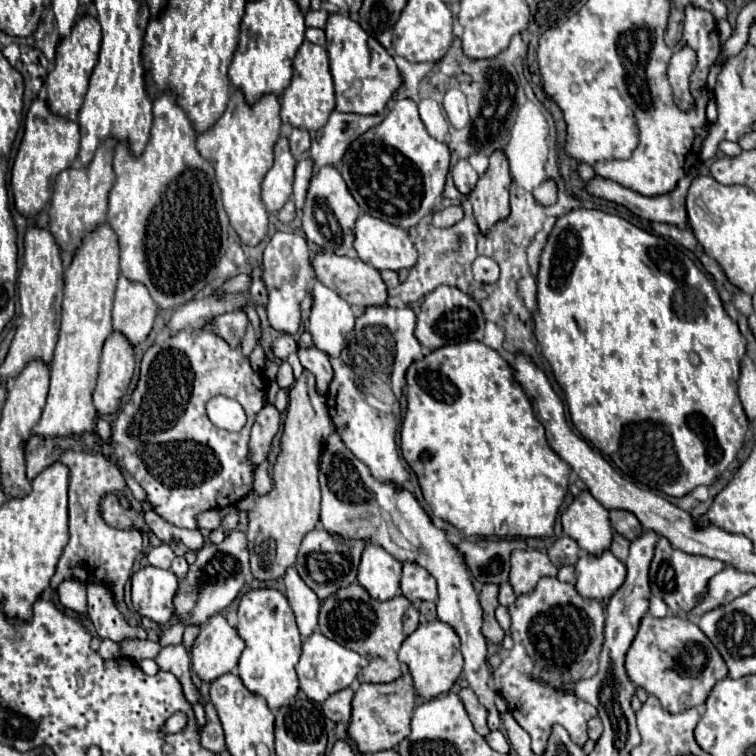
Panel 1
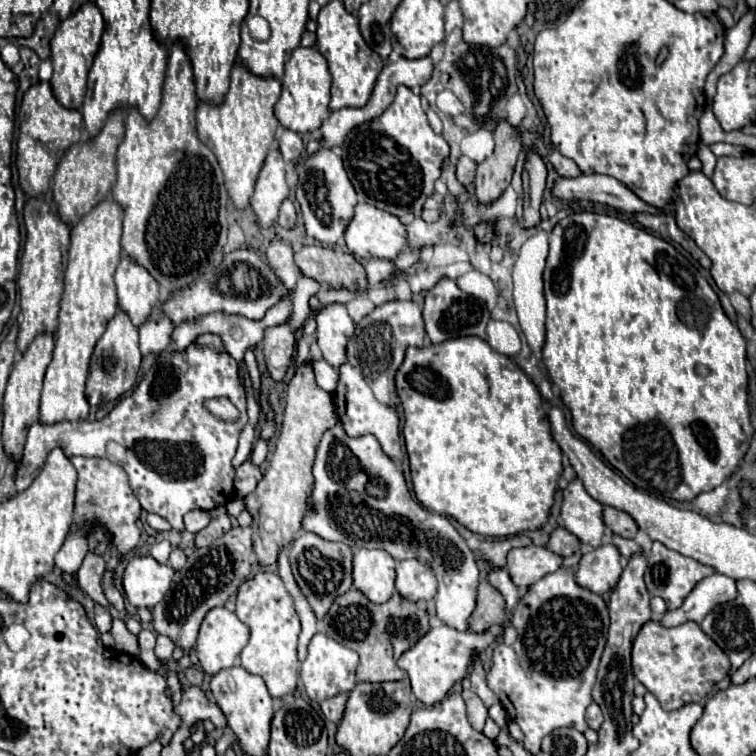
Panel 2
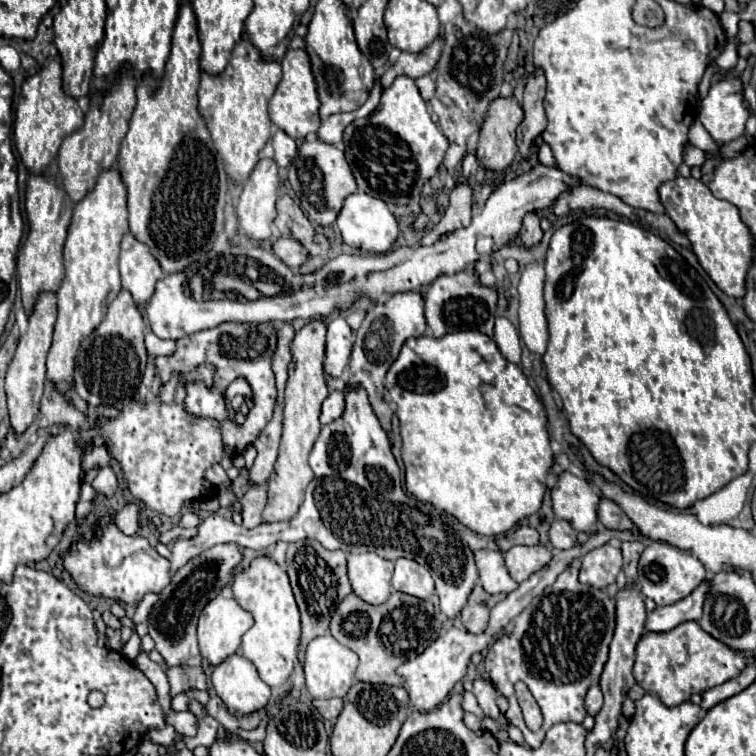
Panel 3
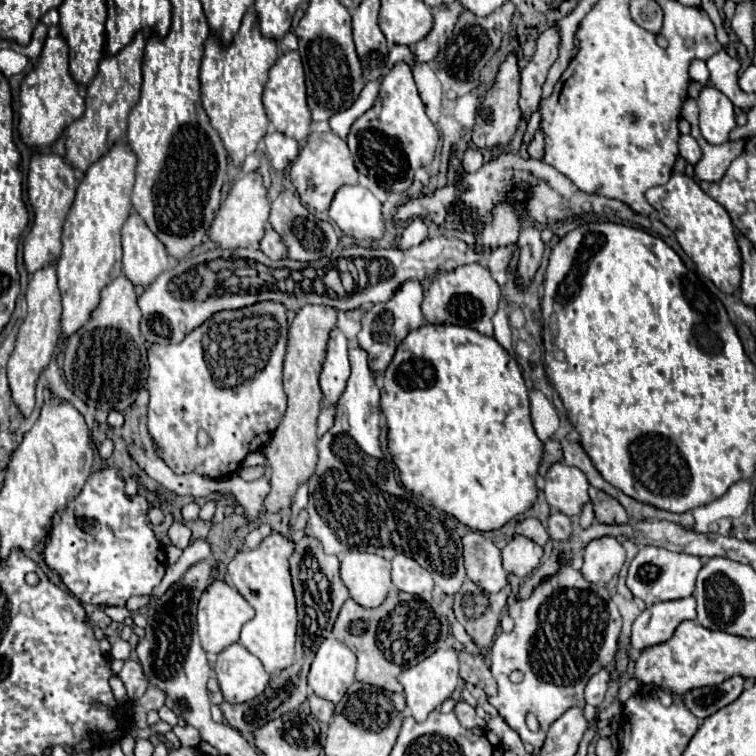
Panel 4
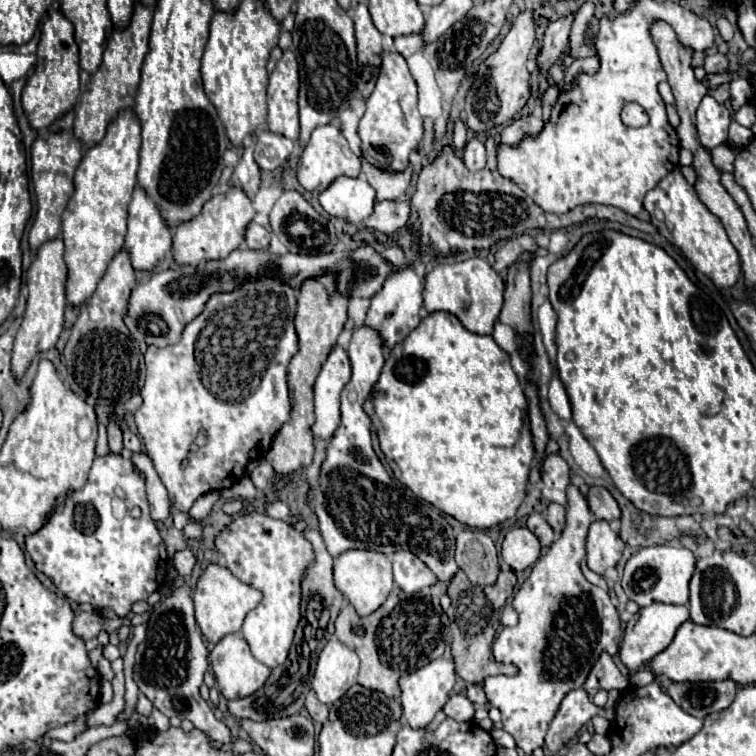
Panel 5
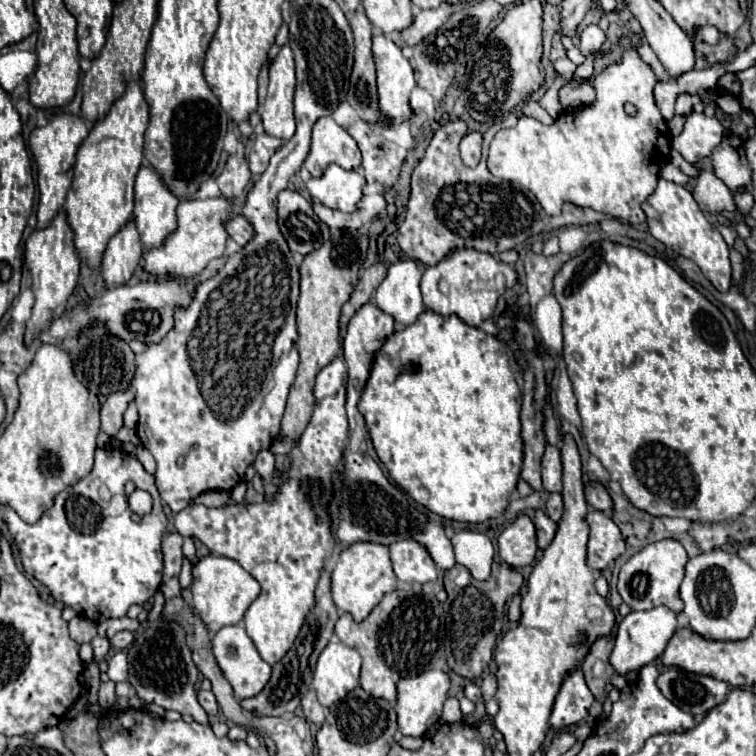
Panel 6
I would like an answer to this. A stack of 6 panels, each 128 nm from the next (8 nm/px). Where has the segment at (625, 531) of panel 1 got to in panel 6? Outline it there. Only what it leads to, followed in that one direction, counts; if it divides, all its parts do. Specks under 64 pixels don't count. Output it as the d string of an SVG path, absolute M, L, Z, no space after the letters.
M586 482L584 484L584 494L588 504L594 510L602 510L602 512L612 512L612 498L606 492L606 488L600 482Z

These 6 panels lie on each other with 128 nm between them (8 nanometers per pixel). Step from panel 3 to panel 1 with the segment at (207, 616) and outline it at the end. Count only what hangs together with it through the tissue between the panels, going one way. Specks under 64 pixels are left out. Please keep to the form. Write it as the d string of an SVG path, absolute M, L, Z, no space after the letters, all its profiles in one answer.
M214 614L200 628L200 634L190 650L192 670L204 680L214 682L218 676L232 672L244 650L244 640L238 630L228 624L222 614Z

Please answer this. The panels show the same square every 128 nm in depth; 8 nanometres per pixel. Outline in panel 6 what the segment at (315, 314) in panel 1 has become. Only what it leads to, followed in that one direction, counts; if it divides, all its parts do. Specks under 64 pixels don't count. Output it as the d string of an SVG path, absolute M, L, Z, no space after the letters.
M334 358L328 366L324 366L316 376L314 386L314 414L306 430L298 440L278 436L270 448L286 454L292 464L290 470L284 472L282 482L276 494L266 496L262 502L256 504L226 504L220 508L208 506L190 506L184 508L174 516L174 526L178 534L198 538L204 546L208 546L214 554L226 556L236 560L244 570L248 570L258 584L262 586L260 596L250 604L244 614L244 626L248 636L252 638L254 646L258 648L260 656L274 666L294 644L306 614L316 606L314 590L320 578L320 572L328 560L328 552L334 550L334 534L332 534L332 520L330 520L330 500L332 500L332 474L338 472L338 466L344 464L344 450L348 442L348 418L346 418L346 364L342 358Z

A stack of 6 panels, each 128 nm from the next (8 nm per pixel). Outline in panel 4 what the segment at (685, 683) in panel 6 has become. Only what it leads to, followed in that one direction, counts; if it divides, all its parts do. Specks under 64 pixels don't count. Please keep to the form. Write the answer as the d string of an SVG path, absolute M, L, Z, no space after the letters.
M728 678L718 686L704 686L704 688L694 688L682 696L686 708L698 716L698 718L708 718L720 708L728 706L734 702L744 690L744 678Z

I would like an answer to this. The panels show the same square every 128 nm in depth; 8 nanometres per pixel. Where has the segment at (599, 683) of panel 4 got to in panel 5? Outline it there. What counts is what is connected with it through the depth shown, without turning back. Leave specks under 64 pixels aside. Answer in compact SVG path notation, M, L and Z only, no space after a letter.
M602 652L600 658L596 660L596 664L592 666L586 682L584 682L584 690L594 696L598 690L626 690L628 686L628 678L618 670L618 666L614 664L612 656L608 652Z

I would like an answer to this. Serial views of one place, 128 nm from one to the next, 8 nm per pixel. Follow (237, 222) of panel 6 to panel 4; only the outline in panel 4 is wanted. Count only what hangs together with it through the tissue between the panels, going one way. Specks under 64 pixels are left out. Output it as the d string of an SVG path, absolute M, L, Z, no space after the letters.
M266 226L266 230L264 230L264 238L260 240L260 250L272 260L286 256L286 248L284 248L280 236L276 236L276 232L270 226Z

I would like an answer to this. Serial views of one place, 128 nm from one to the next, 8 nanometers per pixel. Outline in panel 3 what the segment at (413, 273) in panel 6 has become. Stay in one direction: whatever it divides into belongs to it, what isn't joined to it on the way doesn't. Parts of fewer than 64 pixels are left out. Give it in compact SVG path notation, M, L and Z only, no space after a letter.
M404 292L396 294L386 302L380 302L374 306L372 312L366 312L366 318L362 326L356 332L356 342L352 348L350 358L350 384L360 384L368 392L370 404L382 424L382 428L390 430L392 410L386 402L382 402L384 392L384 376L392 362L396 360L402 344L410 336L422 336L426 332L426 320L424 320L424 300L420 292Z

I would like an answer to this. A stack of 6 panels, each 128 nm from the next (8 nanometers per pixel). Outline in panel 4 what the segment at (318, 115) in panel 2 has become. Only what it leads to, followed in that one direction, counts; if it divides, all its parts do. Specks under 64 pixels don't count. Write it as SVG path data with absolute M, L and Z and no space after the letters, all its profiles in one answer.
M286 52L276 60L276 64L270 68L262 100L264 100L266 116L278 132L294 140L304 140L310 134L310 112L306 104L304 68L302 68L302 60L298 52Z

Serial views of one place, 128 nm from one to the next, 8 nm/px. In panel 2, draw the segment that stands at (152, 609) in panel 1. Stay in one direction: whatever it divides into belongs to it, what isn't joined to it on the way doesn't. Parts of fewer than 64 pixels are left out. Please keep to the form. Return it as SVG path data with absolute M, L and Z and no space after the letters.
M150 554L130 556L122 576L124 594L132 606L146 606L152 610L164 598L164 592L168 592L172 576L174 568L156 562Z

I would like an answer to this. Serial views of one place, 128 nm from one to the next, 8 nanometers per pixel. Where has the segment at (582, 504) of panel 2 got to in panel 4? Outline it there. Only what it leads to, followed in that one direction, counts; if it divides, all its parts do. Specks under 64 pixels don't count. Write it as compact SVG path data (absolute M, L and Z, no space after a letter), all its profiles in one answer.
M556 462L546 474L544 494L550 508L560 510L566 516L580 516L582 504L590 500L588 488L590 484L578 468L566 466L564 462Z

